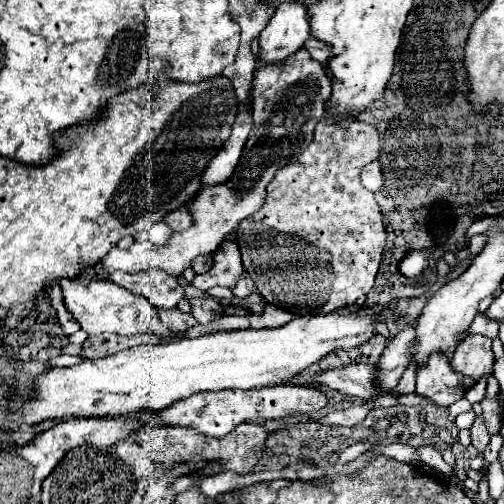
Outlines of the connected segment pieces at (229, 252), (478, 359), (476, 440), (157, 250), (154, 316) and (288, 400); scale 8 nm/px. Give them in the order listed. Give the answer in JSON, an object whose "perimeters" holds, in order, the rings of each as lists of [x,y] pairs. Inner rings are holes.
{"perimeters":[[[[226,241],[222,245],[220,253],[216,253],[212,269],[206,271],[206,273],[196,274],[192,285],[200,291],[208,291],[214,285],[232,289],[242,275],[244,275],[244,267],[242,267],[242,261],[240,261],[238,245]]],[[[468,335],[454,351],[452,369],[456,373],[462,373],[474,383],[480,381],[484,375],[492,375],[492,365],[494,365],[494,353],[492,353],[492,339],[484,335]]],[[[476,417],[470,433],[472,433],[472,445],[474,445],[478,451],[484,451],[486,445],[488,445],[488,441],[490,441],[490,433],[486,431],[482,417]]],[[[300,49],[282,65],[268,65],[260,67],[254,77],[254,125],[252,133],[246,141],[246,149],[240,157],[240,165],[236,167],[234,175],[214,187],[206,187],[196,195],[192,203],[192,217],[194,227],[174,233],[172,239],[158,247],[148,241],[134,243],[130,249],[114,247],[102,261],[102,271],[96,271],[96,279],[108,279],[112,271],[126,271],[138,273],[144,269],[162,269],[172,277],[180,277],[184,269],[190,267],[190,261],[198,255],[210,255],[212,249],[220,245],[226,233],[234,231],[242,219],[256,213],[266,199],[266,185],[272,181],[274,173],[288,165],[292,157],[296,157],[302,149],[306,149],[312,141],[314,127],[324,115],[324,105],[330,97],[332,78],[328,75],[325,65],[314,61],[308,51]]],[[[88,269],[74,281],[60,281],[62,293],[64,293],[64,303],[68,311],[76,317],[80,327],[88,335],[100,335],[100,333],[116,333],[116,335],[134,335],[134,333],[152,333],[162,339],[170,339],[172,331],[160,321],[156,307],[140,297],[130,293],[128,289],[118,287],[112,281],[96,281],[94,271]],[[82,277],[88,277],[88,283],[82,285]]],[[[276,385],[276,387],[262,387],[262,389],[230,389],[230,391],[216,391],[216,393],[196,393],[184,401],[176,401],[176,405],[158,413],[160,421],[170,427],[194,427],[208,437],[224,437],[234,427],[246,421],[260,421],[260,419],[282,419],[296,413],[318,413],[326,407],[326,395],[314,387],[302,385]]]]}

